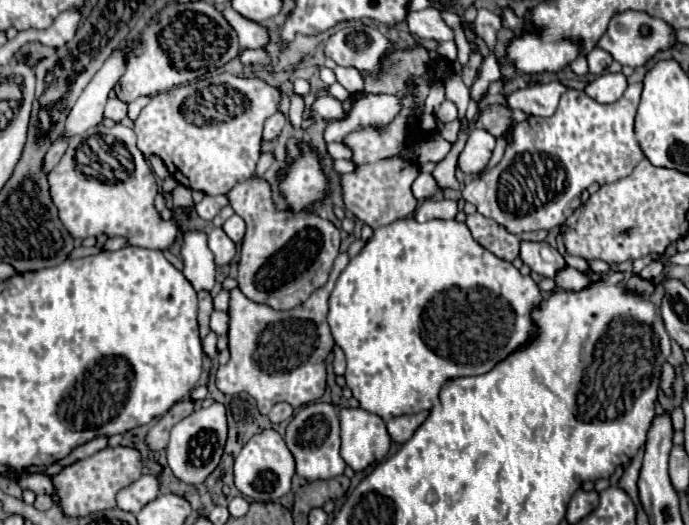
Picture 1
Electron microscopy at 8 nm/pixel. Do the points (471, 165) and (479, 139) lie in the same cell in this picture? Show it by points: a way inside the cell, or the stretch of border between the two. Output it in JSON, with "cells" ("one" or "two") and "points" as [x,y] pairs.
{"cells":"one","points":[[477,152]]}

